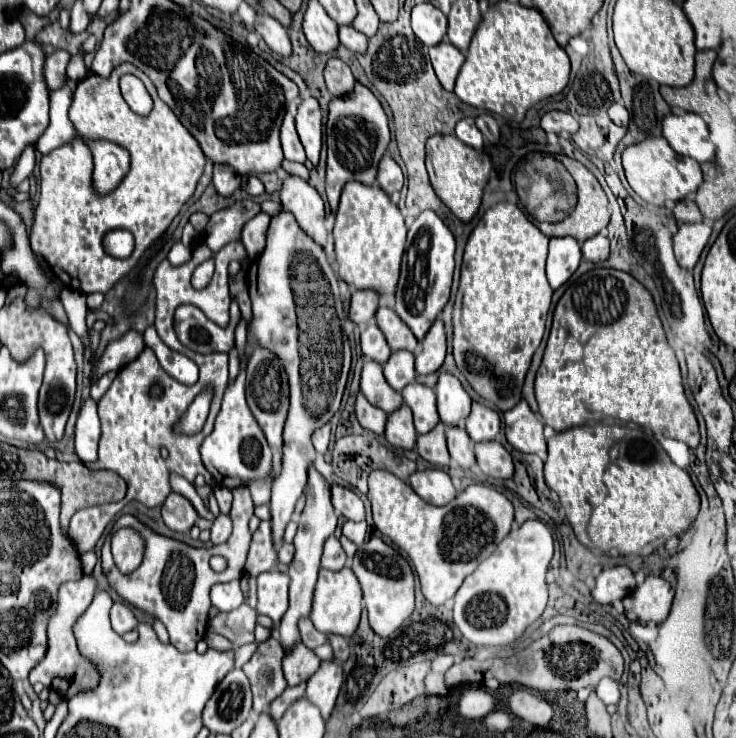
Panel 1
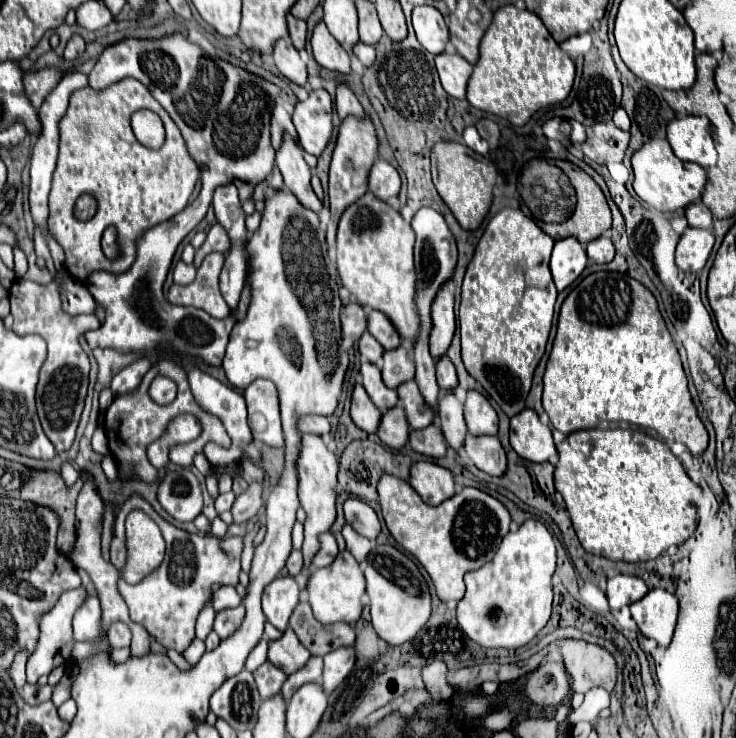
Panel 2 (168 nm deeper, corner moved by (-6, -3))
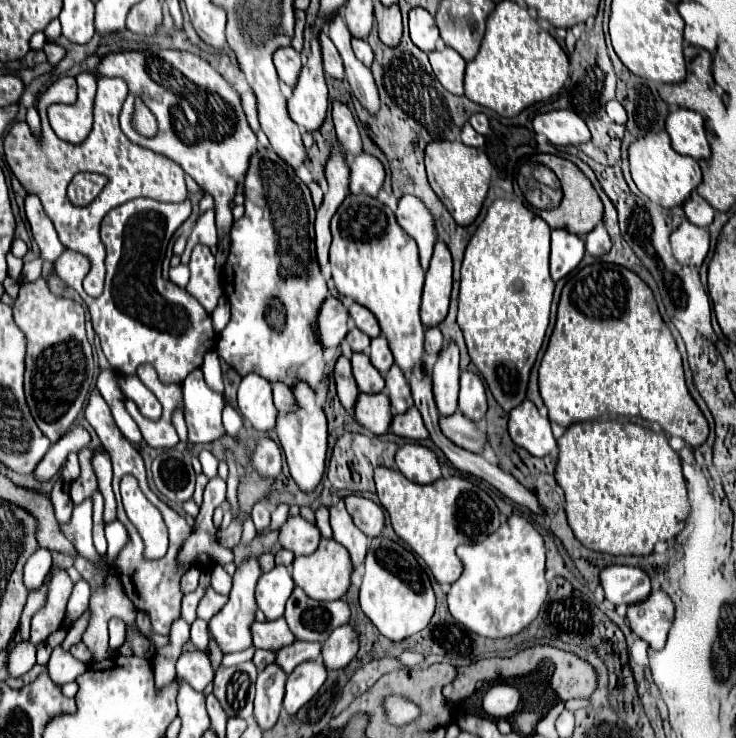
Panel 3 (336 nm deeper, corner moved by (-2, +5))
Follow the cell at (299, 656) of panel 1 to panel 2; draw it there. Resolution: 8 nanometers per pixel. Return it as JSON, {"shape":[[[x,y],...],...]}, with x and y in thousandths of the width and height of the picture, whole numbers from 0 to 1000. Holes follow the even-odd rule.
{"shape":[[[390,851],[385,856],[385,864],[365,870],[363,892],[393,916],[395,911],[404,911],[406,905],[412,905],[412,900],[417,900],[423,886],[412,878],[412,873],[401,862],[398,851]]]}

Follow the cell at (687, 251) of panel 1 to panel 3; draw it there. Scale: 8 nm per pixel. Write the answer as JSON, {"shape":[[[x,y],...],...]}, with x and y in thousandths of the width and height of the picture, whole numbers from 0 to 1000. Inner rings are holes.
{"shape":[[[928,298],[925,306],[912,317],[912,336],[923,358],[952,360],[963,341],[963,312]]]}

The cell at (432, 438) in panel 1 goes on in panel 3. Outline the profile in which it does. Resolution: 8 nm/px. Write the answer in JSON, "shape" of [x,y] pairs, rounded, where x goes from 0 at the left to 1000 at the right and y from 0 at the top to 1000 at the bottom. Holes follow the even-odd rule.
{"shape":[[[564,550],[556,553],[550,561],[537,561],[529,580],[539,591],[548,591],[556,596],[577,596],[583,591],[583,585],[572,569],[572,561]]]}

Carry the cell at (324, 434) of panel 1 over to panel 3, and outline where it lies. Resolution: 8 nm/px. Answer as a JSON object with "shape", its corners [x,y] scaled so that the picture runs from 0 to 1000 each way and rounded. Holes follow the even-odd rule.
{"shape":[[[368,518],[368,523],[371,523],[371,545],[374,545],[374,553],[379,556],[379,558],[390,558],[390,556],[395,556],[401,547],[401,542],[395,539],[398,534],[395,534],[395,528],[385,520],[385,518]]]}

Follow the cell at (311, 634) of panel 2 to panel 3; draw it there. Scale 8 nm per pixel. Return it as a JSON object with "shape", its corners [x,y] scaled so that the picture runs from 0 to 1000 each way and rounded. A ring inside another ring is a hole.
{"shape":[[[401,794],[390,813],[387,840],[404,867],[442,870],[455,851],[474,843],[474,821],[469,813],[423,813],[406,794]]]}

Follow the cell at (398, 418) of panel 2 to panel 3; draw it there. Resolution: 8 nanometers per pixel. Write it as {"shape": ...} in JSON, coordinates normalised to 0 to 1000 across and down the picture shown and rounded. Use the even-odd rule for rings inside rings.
{"shape":[[[488,534],[488,542],[482,545],[482,569],[507,588],[523,588],[531,575],[531,547],[526,534]]]}

